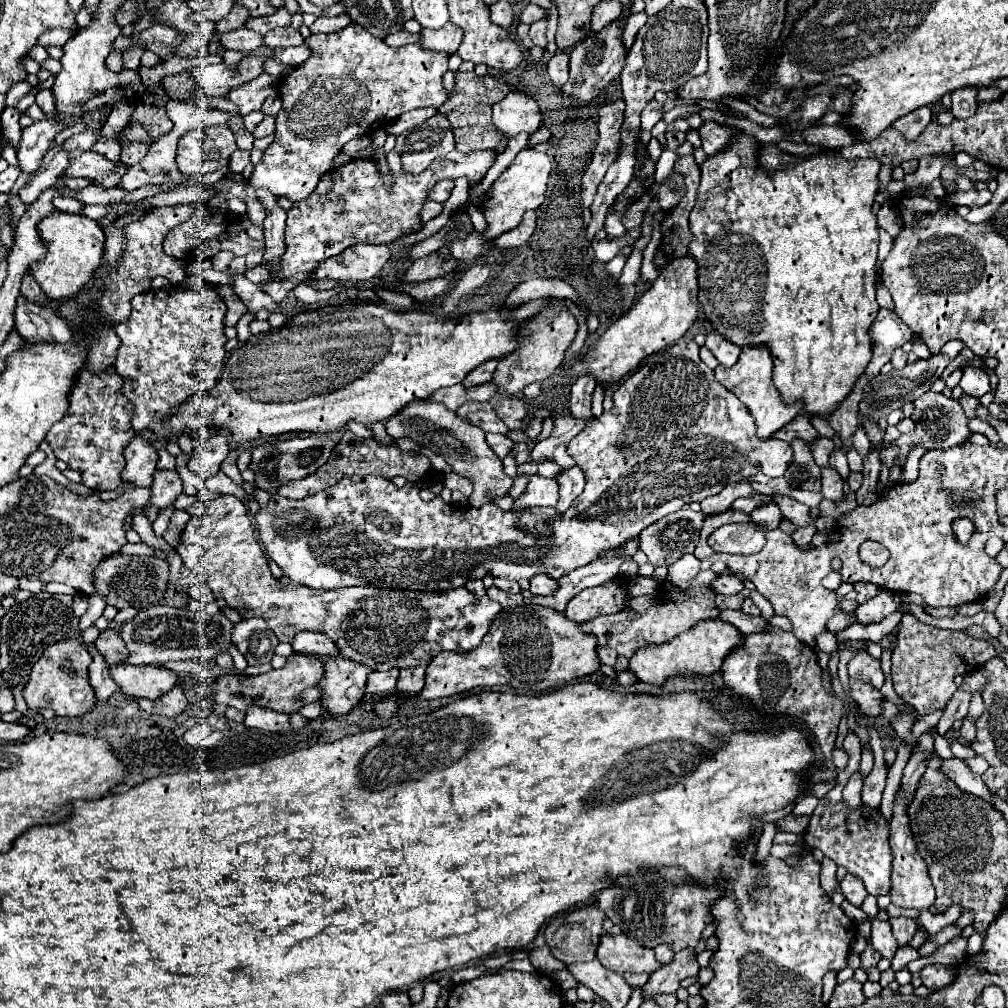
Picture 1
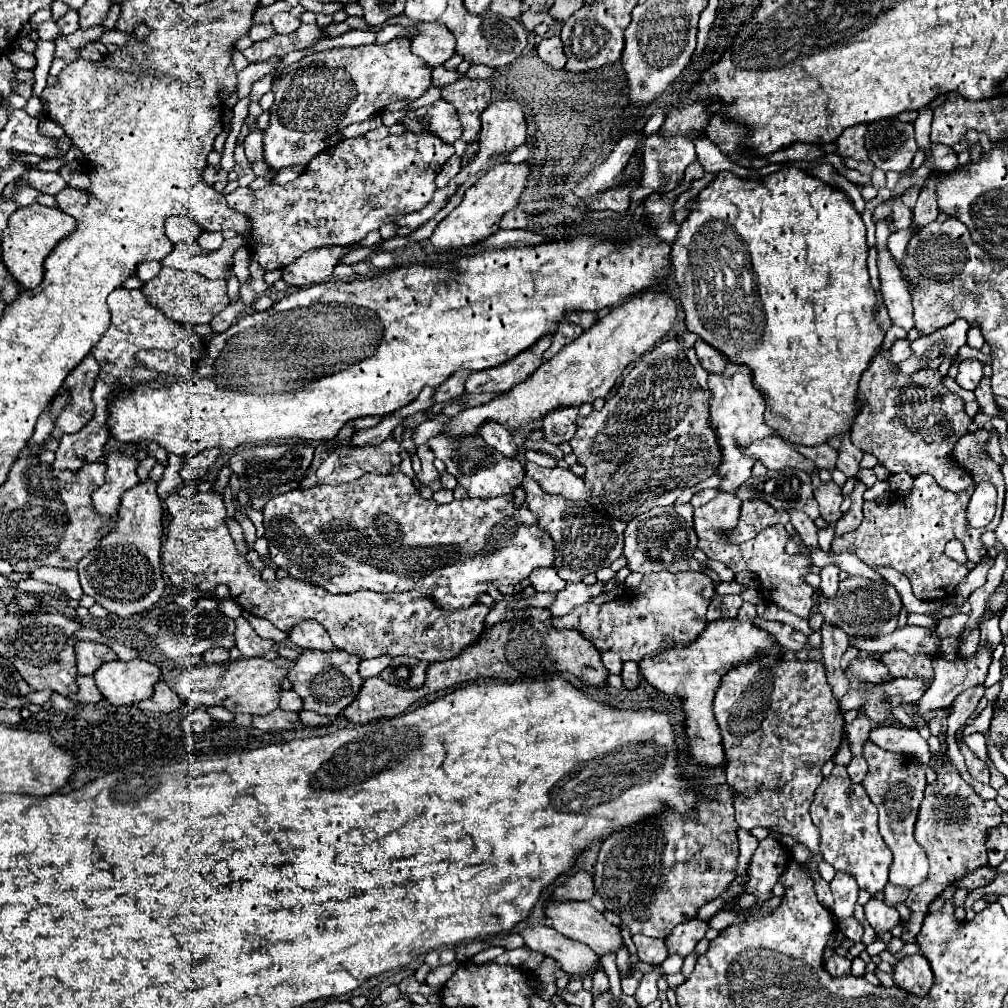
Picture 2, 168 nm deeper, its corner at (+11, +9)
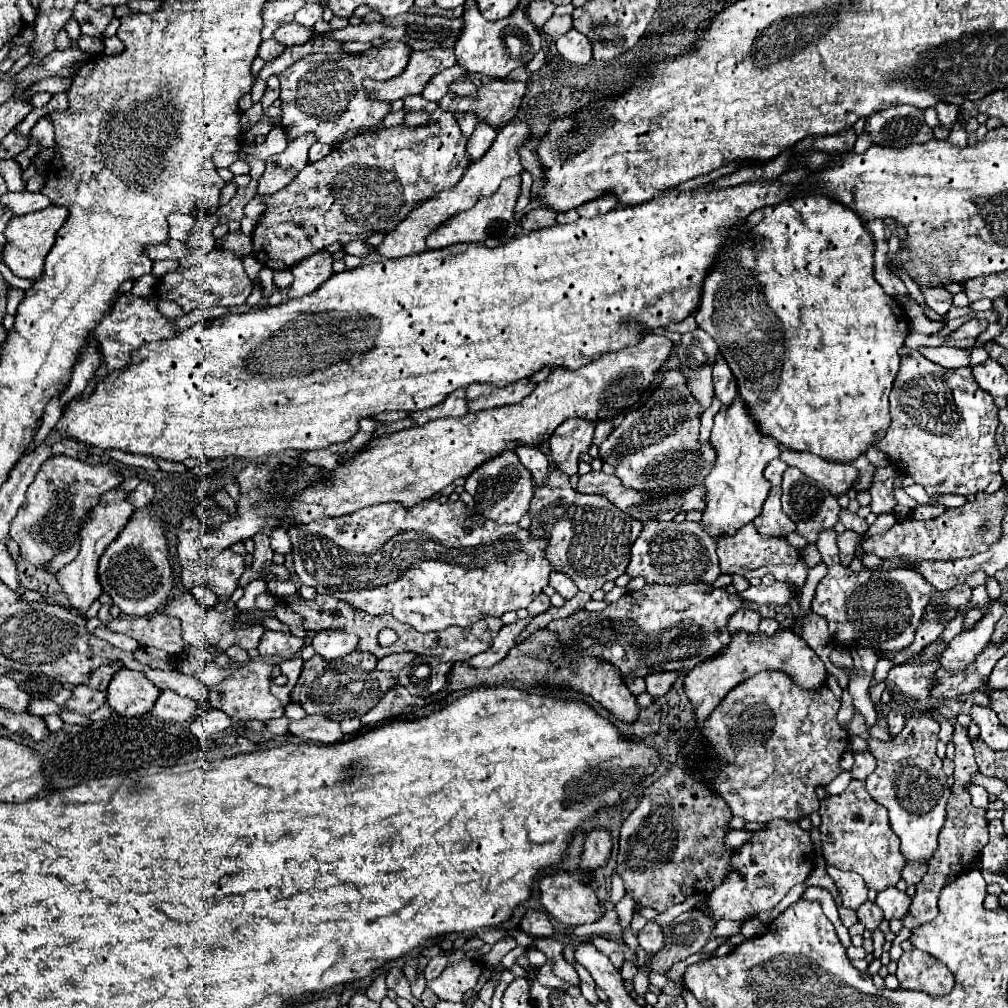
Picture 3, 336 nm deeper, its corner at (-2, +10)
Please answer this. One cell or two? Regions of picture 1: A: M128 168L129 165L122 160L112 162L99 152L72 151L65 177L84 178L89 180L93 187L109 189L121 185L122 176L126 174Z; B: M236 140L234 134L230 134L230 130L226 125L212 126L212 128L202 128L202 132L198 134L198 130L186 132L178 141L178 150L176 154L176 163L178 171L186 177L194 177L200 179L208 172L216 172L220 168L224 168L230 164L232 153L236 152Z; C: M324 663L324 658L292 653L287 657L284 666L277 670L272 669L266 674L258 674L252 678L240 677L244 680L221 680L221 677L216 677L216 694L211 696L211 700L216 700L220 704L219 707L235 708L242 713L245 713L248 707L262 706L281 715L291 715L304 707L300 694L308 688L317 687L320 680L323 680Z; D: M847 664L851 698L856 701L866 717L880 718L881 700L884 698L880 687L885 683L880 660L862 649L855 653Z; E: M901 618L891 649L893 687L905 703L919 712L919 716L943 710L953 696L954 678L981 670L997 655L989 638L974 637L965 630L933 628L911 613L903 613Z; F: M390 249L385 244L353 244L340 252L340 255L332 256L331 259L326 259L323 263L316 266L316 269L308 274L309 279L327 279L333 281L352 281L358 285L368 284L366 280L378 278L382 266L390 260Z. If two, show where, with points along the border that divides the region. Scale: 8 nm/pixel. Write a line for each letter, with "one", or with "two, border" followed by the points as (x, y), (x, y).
A: one
B: one
C: one
D: two, border (850, 677), (868, 681), (879, 689)
E: one
F: one

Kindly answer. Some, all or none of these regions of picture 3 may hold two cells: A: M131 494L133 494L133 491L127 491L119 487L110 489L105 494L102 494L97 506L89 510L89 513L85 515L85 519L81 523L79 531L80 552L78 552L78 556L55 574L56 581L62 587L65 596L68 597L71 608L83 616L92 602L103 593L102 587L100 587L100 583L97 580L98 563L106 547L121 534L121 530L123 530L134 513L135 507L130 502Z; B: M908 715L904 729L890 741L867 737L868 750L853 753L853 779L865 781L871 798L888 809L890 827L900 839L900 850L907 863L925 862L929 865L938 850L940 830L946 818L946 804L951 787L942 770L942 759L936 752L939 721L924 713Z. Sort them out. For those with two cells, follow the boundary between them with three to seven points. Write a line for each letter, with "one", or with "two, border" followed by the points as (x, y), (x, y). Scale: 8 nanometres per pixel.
A: one
B: two, border (868, 750), (875, 758), (876, 766), (865, 778), (865, 781)

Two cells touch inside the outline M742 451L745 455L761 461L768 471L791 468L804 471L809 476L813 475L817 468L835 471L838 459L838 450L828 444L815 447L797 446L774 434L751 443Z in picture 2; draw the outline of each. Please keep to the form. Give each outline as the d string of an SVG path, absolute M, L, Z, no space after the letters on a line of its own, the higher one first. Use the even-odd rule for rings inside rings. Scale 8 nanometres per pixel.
M770 435L765 439L757 440L742 450L745 455L753 456L761 461L768 471L793 470L804 471L806 475L813 475L817 469L812 459L802 455L802 452L792 447L792 444L783 441L777 435Z
M828 444L816 445L815 447L804 447L792 445L792 447L799 452L802 452L807 458L812 459L815 466L820 469L825 469L829 472L835 471L837 459L838 459L838 450L834 449L833 446Z

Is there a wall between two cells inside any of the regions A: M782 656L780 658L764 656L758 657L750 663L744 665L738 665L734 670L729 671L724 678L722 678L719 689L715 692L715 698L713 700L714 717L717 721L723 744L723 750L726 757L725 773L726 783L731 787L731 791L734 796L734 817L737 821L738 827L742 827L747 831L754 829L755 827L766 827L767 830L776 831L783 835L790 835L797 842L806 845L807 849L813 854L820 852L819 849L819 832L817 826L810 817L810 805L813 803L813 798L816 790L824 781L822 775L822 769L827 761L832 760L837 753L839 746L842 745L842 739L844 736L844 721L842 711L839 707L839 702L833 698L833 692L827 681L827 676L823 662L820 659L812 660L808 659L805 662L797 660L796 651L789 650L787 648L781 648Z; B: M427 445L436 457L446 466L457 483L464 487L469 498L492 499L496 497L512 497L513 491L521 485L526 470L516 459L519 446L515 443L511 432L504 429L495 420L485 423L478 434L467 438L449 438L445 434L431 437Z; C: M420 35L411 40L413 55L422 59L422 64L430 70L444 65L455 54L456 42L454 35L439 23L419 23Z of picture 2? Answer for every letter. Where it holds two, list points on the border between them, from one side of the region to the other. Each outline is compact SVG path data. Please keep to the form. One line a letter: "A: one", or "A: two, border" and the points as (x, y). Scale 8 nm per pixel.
A: one
B: two, border (477, 434), (500, 454), (515, 459)
C: one

